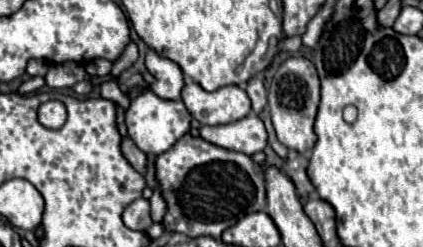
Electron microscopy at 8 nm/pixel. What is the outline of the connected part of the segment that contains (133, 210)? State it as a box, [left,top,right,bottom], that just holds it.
[123,198,151,230]

